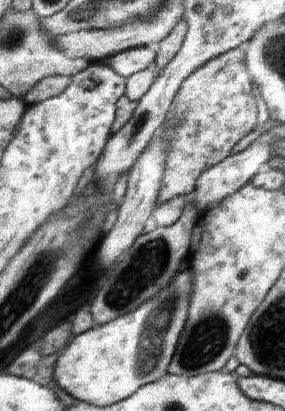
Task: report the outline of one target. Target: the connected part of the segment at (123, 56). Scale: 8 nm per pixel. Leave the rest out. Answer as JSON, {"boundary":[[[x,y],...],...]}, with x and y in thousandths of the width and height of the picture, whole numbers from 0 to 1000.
{"boundary":[[[519,114],[456,117],[372,141],[358,153],[407,180],[449,190],[467,178],[512,170],[547,136],[551,127]]]}

